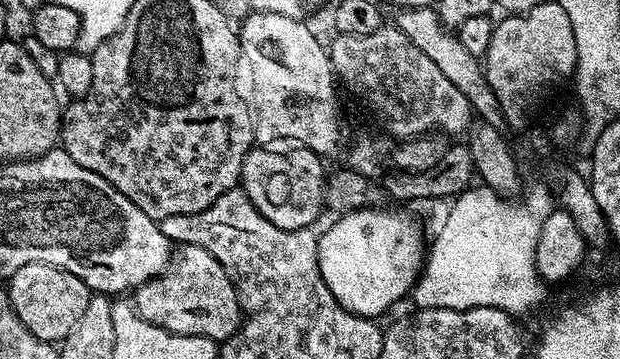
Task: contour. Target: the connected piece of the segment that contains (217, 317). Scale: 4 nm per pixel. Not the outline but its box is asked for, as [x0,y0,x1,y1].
[135,244,242,342]

